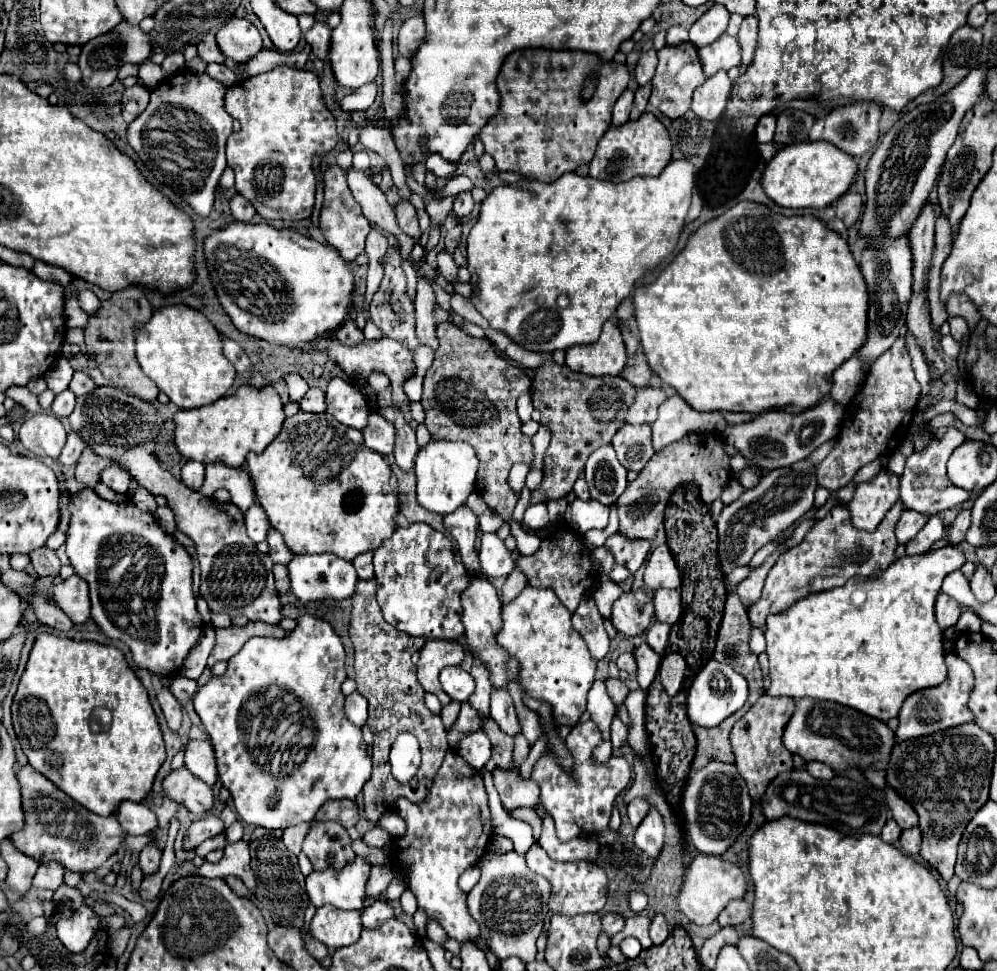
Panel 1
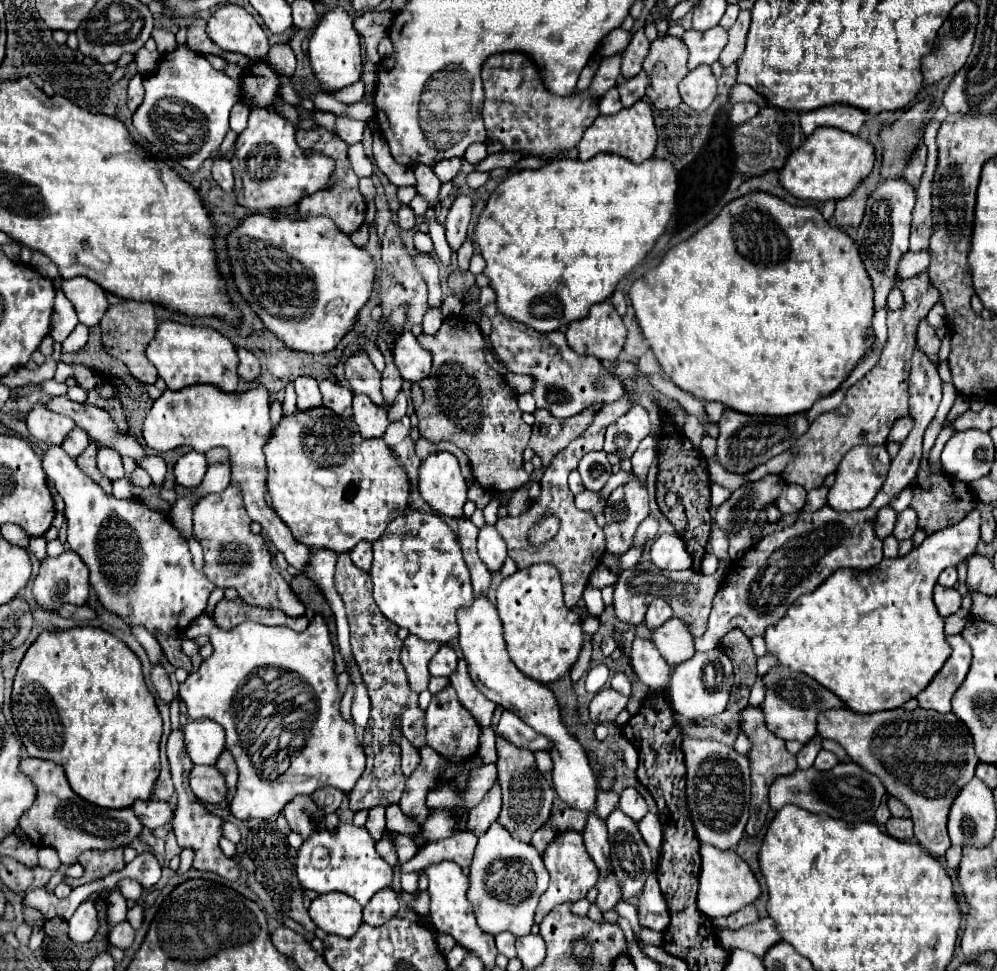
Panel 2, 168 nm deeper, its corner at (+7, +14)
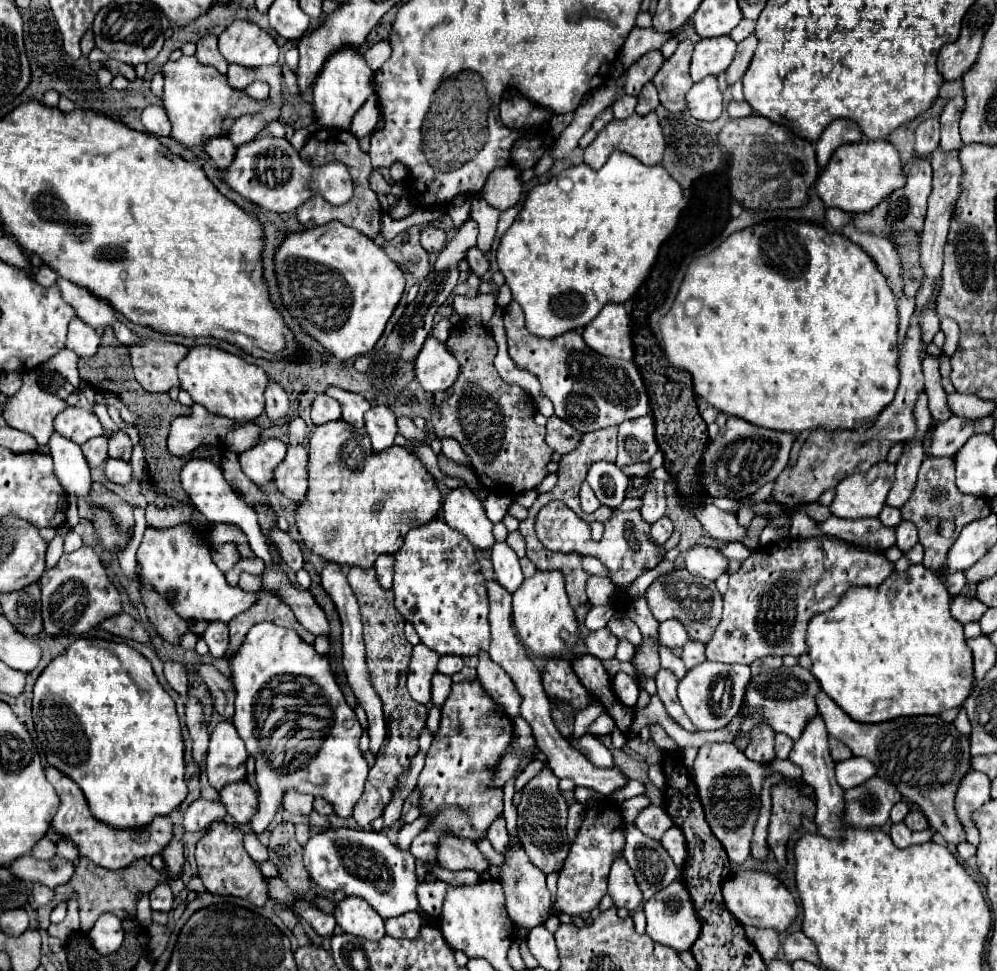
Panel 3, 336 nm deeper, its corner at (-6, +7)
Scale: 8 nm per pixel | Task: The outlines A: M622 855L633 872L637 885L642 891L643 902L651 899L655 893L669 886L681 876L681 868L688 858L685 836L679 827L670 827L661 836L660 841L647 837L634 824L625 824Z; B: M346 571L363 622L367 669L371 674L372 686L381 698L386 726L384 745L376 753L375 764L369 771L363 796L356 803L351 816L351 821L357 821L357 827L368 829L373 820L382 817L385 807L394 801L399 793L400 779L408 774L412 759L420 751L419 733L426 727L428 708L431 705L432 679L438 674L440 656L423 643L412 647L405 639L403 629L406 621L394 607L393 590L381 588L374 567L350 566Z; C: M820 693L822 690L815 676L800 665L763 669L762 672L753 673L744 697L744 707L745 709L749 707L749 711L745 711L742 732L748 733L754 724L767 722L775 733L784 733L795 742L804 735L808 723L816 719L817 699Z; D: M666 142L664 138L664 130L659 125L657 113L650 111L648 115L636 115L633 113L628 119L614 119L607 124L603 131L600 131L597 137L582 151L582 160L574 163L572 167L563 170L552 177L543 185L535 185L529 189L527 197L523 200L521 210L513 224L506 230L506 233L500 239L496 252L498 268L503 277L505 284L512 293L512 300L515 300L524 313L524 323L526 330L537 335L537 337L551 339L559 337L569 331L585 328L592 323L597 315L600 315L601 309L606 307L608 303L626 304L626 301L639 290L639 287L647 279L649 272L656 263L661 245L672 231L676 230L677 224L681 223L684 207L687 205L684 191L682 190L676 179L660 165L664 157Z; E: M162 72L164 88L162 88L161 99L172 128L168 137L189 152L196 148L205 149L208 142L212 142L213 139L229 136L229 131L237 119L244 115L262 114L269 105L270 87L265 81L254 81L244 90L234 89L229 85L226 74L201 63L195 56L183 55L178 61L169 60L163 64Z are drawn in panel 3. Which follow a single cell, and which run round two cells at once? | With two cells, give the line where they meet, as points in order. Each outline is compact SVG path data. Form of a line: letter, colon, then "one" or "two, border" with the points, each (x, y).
A: two, border (660, 841), (660, 845), (680, 869)
B: two, border (413, 647), (405, 681), (406, 689), (413, 699), (428, 705)
C: one
D: two, border (581, 160), (597, 169), (615, 151), (622, 151), (644, 164), (659, 164)
E: two, border (244, 89), (257, 100), (267, 98)

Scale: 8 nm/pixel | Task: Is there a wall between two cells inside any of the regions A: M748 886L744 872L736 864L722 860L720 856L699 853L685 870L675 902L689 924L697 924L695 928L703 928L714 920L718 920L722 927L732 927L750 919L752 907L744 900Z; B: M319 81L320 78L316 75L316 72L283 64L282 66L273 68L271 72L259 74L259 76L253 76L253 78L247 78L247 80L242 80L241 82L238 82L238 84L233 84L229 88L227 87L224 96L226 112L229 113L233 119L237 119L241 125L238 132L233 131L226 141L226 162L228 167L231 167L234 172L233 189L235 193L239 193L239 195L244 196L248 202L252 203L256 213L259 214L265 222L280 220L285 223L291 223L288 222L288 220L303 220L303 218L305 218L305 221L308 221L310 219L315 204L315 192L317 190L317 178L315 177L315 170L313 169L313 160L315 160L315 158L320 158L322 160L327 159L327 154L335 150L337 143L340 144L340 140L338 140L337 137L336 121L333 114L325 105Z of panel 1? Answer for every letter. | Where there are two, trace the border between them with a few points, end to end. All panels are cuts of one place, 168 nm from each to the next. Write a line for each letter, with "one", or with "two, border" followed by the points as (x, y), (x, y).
A: two, border (743, 898), (731, 899), (718, 914), (717, 919)
B: one

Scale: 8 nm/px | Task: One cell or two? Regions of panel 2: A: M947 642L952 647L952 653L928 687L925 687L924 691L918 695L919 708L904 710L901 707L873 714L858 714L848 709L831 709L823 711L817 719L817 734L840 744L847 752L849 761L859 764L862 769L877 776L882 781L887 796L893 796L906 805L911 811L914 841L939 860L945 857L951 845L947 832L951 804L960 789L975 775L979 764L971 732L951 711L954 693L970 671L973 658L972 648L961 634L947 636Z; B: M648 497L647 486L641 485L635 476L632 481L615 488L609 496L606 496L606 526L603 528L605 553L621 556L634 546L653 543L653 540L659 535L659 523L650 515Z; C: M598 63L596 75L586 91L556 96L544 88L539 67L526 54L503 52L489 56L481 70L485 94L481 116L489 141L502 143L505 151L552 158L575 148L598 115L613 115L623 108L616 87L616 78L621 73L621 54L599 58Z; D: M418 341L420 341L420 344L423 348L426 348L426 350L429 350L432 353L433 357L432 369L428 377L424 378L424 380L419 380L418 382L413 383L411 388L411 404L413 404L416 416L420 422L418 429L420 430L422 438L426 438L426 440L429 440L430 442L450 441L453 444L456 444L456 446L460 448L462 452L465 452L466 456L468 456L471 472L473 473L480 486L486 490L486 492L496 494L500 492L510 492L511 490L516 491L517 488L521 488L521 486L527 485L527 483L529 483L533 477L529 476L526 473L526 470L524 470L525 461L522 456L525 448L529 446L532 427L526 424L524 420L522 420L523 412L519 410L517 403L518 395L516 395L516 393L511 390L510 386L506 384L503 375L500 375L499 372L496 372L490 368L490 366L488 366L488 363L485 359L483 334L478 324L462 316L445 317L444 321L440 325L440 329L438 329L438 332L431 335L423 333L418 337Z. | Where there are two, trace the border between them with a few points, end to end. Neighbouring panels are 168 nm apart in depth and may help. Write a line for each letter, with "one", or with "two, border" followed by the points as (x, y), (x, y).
A: two, border (920, 707), (935, 709), (940, 712), (950, 711)
B: two, border (649, 515), (637, 526), (632, 541), (634, 545)
C: two, border (615, 86), (610, 87), (598, 100), (600, 114)
D: one

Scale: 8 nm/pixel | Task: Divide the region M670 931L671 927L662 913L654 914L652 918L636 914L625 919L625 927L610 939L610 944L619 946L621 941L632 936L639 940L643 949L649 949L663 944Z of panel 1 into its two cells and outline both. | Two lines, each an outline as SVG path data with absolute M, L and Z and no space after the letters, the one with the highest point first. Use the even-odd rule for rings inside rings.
M662 913L654 914L650 918L649 934L655 946L663 944L667 937L670 936L670 931L671 927Z
M634 915L630 918L625 919L625 927L621 932L615 934L610 939L610 944L613 946L619 946L621 941L625 940L625 938L632 936L633 938L637 938L641 943L643 949L649 949L654 947L653 941L651 941L649 934L650 927L650 918L641 915Z

